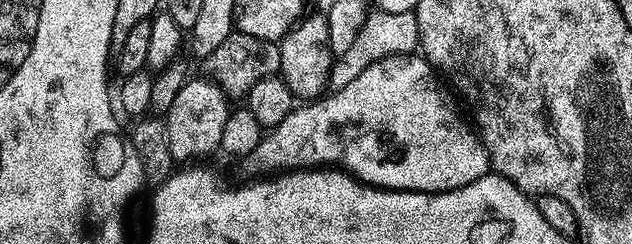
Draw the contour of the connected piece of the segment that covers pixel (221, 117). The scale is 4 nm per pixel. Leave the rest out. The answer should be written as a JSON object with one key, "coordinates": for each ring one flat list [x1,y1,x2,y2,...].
{"coordinates":[[192,77,179,90,174,103,166,113,168,132,170,133,170,153,173,160,200,161,203,155,220,151,222,129,226,126,226,117,230,110,229,96,224,88,211,78]]}

